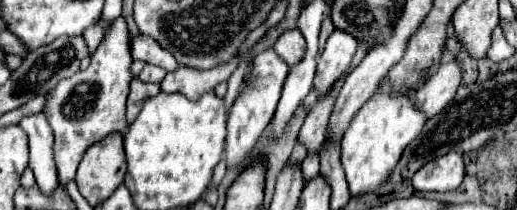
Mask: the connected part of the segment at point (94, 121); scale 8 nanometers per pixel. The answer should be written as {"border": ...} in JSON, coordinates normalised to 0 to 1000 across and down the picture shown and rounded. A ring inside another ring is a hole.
{"border":[[[230,76],[215,152],[207,152],[203,200],[195,229],[184,248],[176,276],[176,314],[145,352],[130,381],[118,381],[95,448],[87,514],[79,524],[87,562],[95,571],[103,629],[106,629],[106,771],[110,771],[110,829],[114,829],[114,886],[130,886],[145,810],[164,733],[164,714],[215,629],[238,638],[246,619],[246,571],[242,571],[242,476],[250,448],[250,390],[253,390],[253,248],[250,248],[250,143],[242,95]]]}

